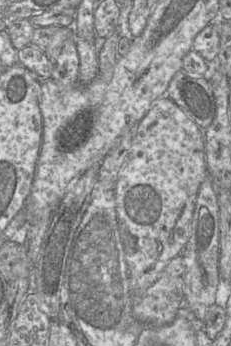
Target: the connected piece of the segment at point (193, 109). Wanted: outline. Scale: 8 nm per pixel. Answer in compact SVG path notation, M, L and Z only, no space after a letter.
M183 69L171 79L166 96L179 106L201 130L206 130L215 116L215 99L204 76L191 76Z

